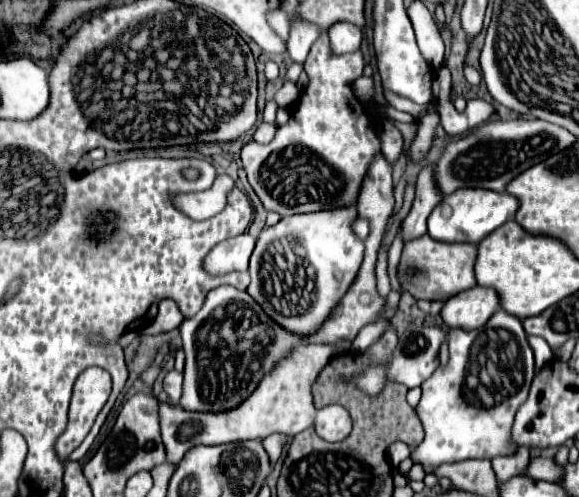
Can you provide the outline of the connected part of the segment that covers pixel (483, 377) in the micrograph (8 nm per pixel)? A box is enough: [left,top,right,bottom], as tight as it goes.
[411,310,535,474]

